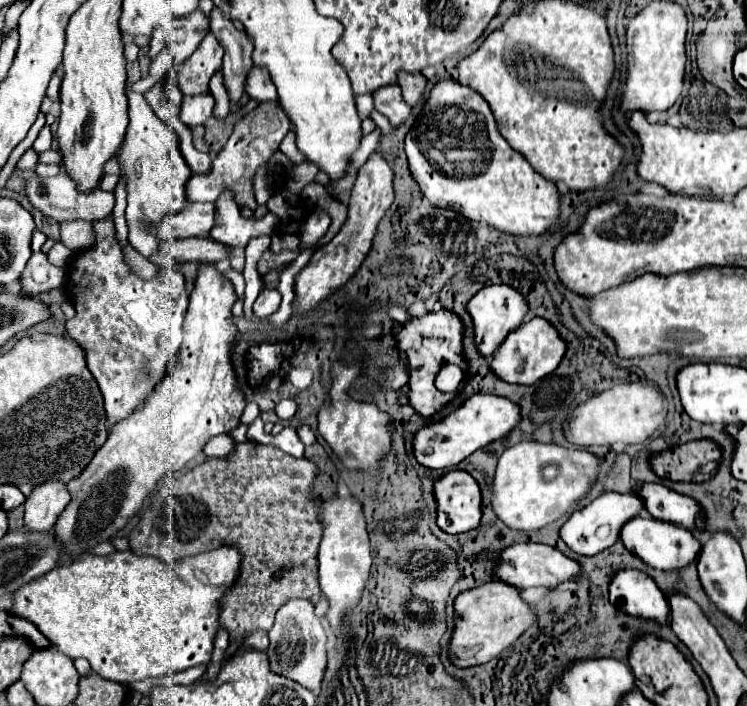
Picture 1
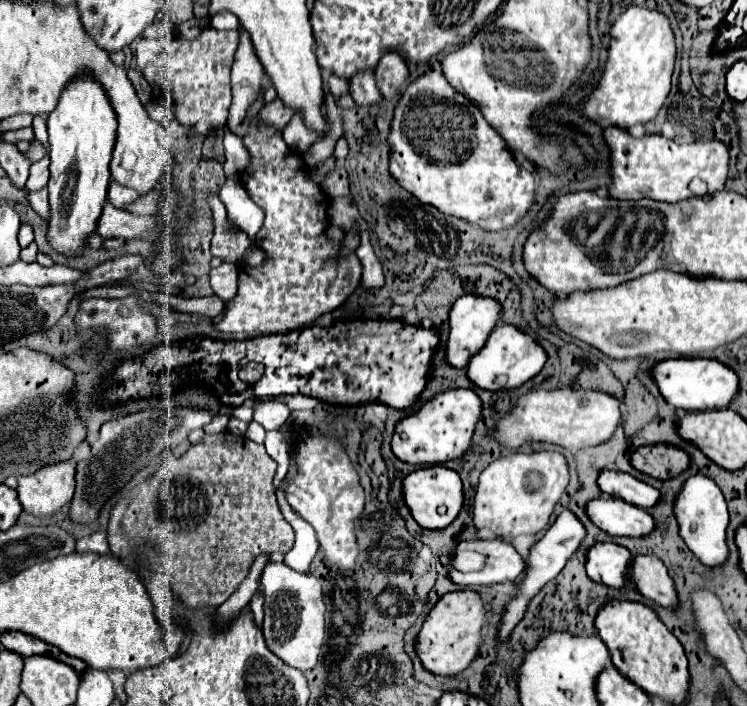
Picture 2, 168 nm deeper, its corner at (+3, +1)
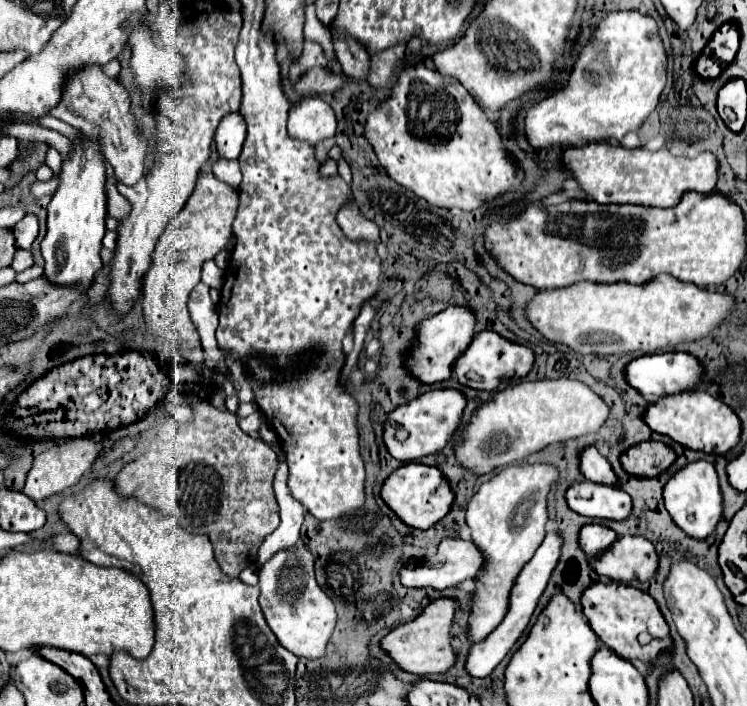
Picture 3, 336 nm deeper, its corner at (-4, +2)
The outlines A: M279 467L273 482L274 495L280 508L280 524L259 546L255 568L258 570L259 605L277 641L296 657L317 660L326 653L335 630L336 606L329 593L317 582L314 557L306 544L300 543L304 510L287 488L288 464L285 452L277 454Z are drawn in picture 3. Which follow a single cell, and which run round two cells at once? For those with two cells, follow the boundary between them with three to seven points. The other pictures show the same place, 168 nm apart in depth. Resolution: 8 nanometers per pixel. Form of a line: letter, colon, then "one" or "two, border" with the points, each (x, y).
A: two, border (299, 543), (275, 552), (258, 570)

